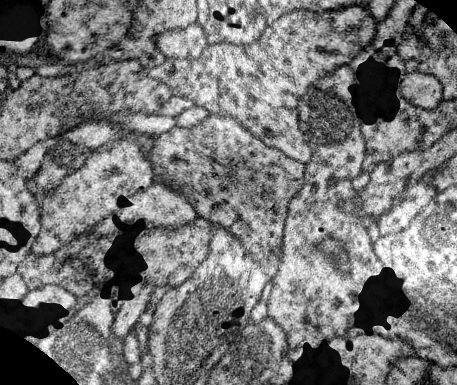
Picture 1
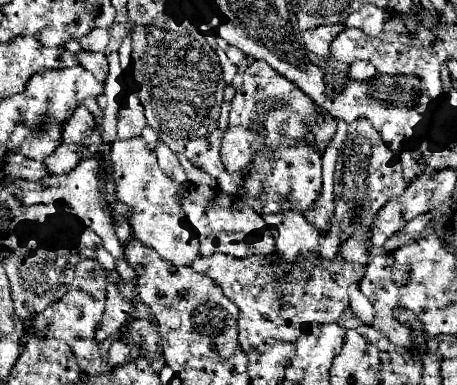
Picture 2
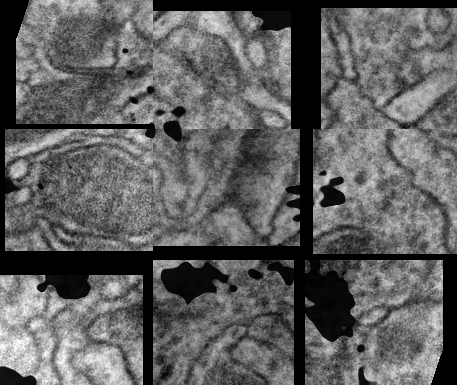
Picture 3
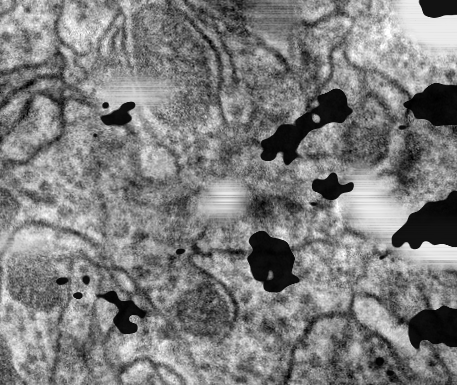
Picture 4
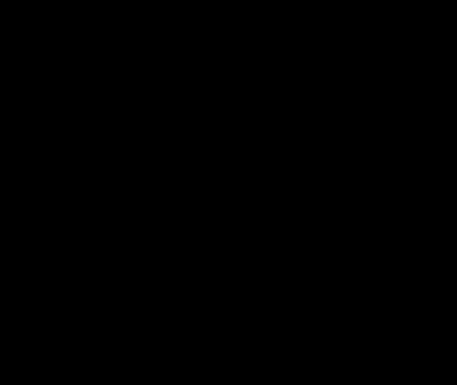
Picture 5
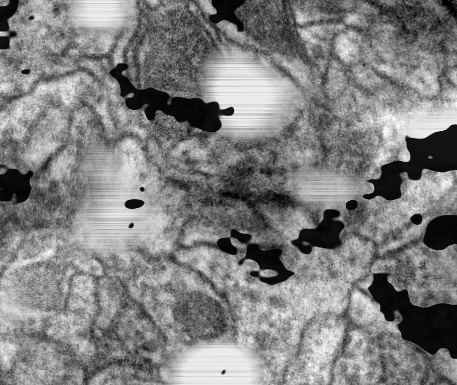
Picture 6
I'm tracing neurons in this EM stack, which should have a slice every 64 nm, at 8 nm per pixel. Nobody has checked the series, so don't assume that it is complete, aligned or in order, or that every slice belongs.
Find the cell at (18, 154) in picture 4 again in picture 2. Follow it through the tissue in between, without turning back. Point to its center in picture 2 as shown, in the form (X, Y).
(43, 142)

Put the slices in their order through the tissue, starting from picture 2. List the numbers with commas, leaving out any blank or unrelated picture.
2, 6, 3, 4, 1

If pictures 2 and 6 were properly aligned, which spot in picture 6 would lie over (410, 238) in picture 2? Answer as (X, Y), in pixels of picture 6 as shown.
(412, 241)

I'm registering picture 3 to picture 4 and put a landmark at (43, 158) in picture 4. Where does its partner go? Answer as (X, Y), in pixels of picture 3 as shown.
(136, 367)

